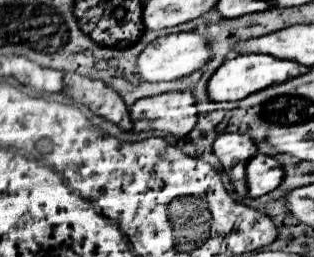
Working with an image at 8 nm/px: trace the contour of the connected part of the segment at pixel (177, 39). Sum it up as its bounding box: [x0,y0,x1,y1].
[137,33,211,81]

